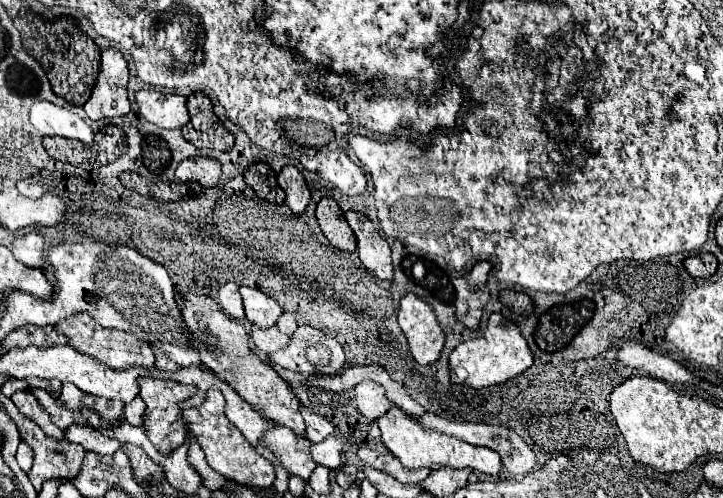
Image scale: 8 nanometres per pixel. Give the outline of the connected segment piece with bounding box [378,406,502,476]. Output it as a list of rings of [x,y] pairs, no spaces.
[[[396,406],[390,408],[382,418],[378,418],[378,428],[382,432],[382,442],[386,444],[386,448],[410,470],[418,470],[418,468],[430,468],[430,470],[472,468],[472,470],[492,474],[492,476],[500,474],[500,470],[502,470],[502,460],[494,450],[482,448],[482,446],[472,446],[468,442],[462,442],[462,440],[446,436],[446,434],[426,432]]]

